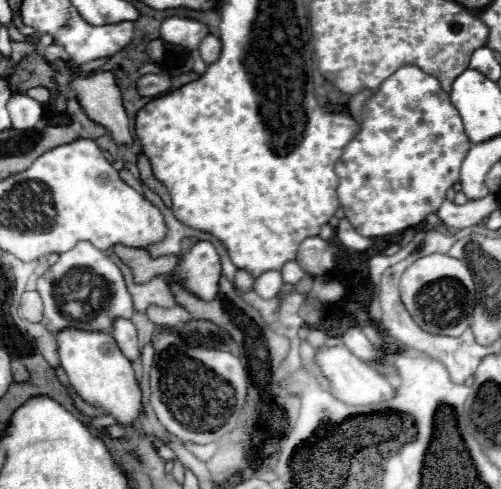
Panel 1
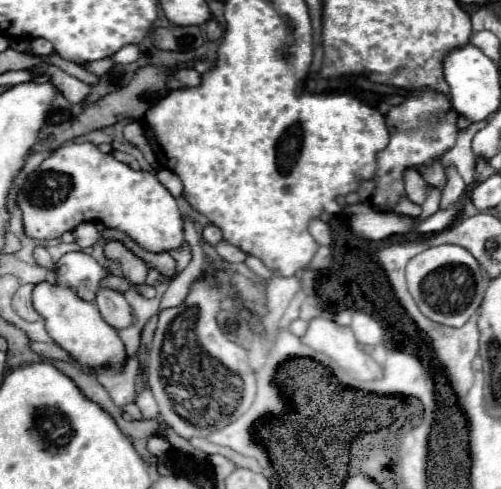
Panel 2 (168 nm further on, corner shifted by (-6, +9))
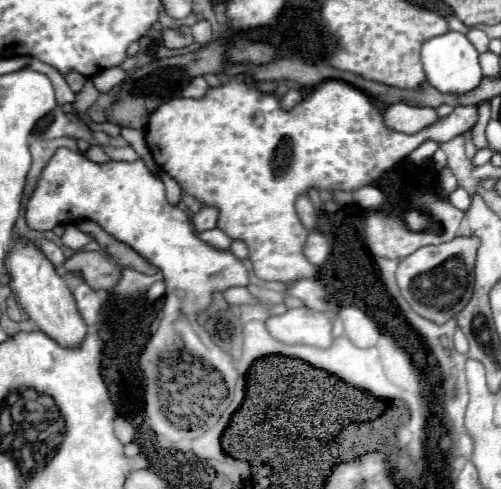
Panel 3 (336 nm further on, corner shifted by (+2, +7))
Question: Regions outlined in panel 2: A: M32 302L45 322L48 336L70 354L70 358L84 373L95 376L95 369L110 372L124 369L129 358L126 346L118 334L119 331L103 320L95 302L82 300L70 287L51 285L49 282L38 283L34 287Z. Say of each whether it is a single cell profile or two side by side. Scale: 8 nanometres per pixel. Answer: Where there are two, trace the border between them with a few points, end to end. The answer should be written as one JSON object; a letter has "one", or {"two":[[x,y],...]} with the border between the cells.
{"A":"one"}

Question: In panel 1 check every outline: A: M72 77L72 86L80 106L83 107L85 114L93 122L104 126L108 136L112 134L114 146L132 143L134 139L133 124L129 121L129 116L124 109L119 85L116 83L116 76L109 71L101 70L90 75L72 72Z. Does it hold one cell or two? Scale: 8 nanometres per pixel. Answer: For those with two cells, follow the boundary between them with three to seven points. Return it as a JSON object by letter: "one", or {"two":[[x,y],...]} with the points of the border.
{"A":"one"}

